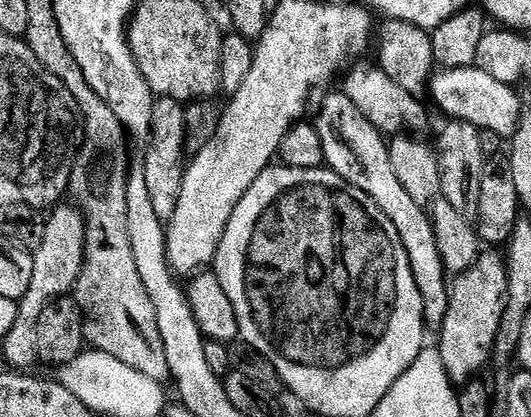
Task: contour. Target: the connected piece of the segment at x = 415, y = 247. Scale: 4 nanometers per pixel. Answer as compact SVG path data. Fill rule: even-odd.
M342 90L329 91L320 104L320 113L314 117L318 130L318 138L322 138L324 164L336 172L343 180L350 182L358 190L362 190L394 222L394 230L398 230L398 238L402 238L402 246L406 246L406 254L410 258L410 270L414 270L414 282L418 282L418 294L422 294L424 307L424 323L429 329L439 329L448 310L448 294L450 280L444 270L442 254L438 250L438 242L434 234L432 217L423 205L414 202L403 187L402 182L394 175L394 166L390 166L388 153L389 141L385 133L380 132L350 102L348 95Z

